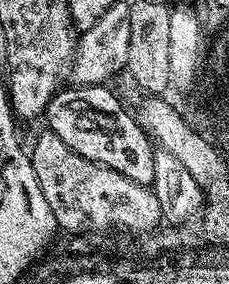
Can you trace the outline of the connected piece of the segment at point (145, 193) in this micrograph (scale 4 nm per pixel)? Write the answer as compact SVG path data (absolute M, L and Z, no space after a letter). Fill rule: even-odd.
M47 130L41 132L32 148L30 144L30 159L37 186L54 214L57 229L81 234L95 227L104 228L108 233L121 228L125 233L129 227L142 229L159 221L158 198L149 185L134 182L124 174L118 174L118 170L110 170L74 154L58 134Z

